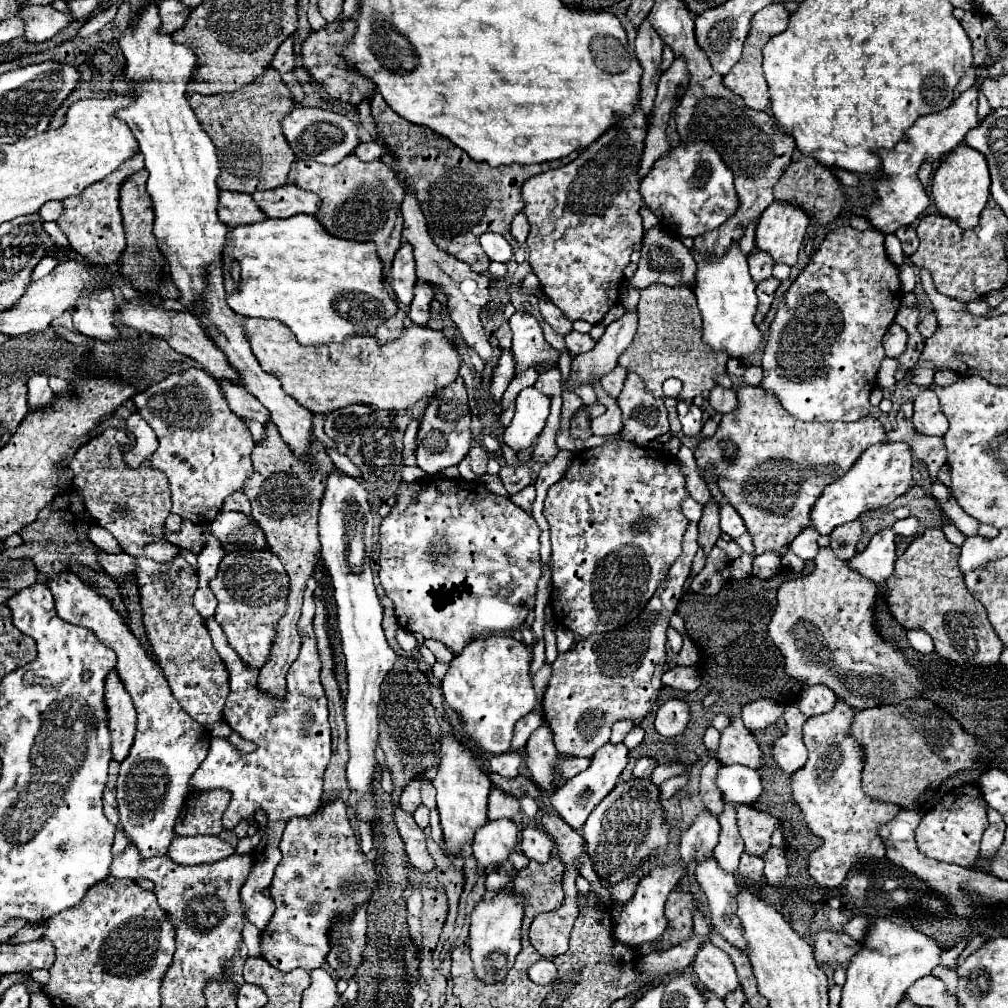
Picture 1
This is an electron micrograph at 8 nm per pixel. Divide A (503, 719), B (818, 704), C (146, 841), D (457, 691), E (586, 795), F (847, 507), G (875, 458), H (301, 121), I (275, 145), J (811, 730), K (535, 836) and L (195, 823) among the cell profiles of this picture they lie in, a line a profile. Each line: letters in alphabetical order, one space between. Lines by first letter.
A D
B
C
E
F G
H
I
J
K
L

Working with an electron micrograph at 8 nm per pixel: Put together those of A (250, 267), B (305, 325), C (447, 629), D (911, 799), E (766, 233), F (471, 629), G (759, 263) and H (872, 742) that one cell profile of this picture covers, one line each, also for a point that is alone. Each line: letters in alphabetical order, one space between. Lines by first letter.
A B
C F
D H
E
G

